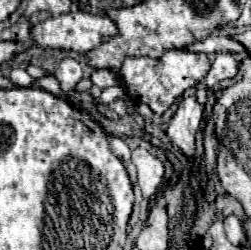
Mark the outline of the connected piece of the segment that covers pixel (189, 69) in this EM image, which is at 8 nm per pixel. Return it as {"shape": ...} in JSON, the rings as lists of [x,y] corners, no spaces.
{"shape":[[[170,49],[160,59],[152,57],[126,57],[120,69],[120,77],[126,85],[128,95],[136,103],[146,103],[156,115],[162,115],[172,107],[174,99],[178,99],[186,89],[196,87],[202,77],[208,73],[210,61],[204,53],[190,53],[184,49]]]}

